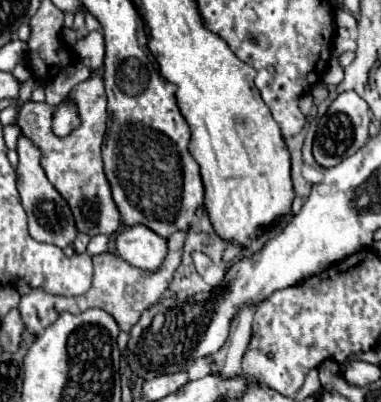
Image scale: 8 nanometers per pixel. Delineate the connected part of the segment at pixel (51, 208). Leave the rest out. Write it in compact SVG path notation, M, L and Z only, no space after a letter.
M20 134L16 152L18 152L18 158L20 158L18 168L16 168L16 174L18 174L18 184L16 186L18 186L18 192L20 192L20 198L22 198L22 206L24 206L26 214L28 214L30 236L34 240L38 240L38 242L54 244L54 246L60 246L60 248L72 244L78 230L74 226L74 218L70 214L70 208L68 208L66 200L60 196L60 192L46 178L46 172L44 172L44 168L40 164L40 158L42 158L40 148L36 148L30 138Z

